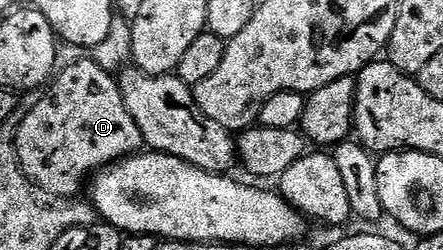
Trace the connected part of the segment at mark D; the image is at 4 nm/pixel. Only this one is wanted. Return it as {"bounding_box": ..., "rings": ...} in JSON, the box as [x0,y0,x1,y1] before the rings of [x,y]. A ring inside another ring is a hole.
{"bounding_box":[16,61,145,198],"rings":[[[92,61],[79,62],[76,66],[61,71],[51,81],[51,88],[52,92],[45,91],[40,96],[38,106],[34,106],[34,110],[26,114],[22,126],[16,128],[16,153],[24,173],[43,192],[57,198],[76,198],[79,197],[84,179],[86,184],[89,177],[108,165],[137,155],[145,147],[145,142],[134,118],[130,118],[130,110],[126,110],[117,77],[102,66]]]}

